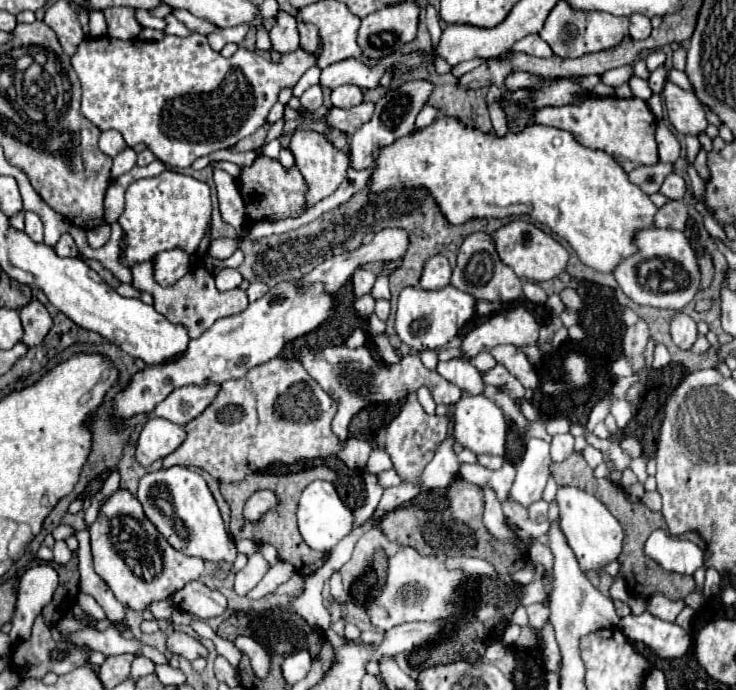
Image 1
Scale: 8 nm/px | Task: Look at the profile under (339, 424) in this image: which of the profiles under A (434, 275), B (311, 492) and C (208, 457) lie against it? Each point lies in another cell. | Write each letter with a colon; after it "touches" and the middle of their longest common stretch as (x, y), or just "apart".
A: apart
B: apart
C: touches (334, 401)

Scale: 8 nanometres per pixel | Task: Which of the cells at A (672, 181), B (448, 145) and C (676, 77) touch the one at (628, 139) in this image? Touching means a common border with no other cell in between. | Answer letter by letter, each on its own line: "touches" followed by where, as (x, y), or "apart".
A: apart
B: touches (583, 143)
C: apart

